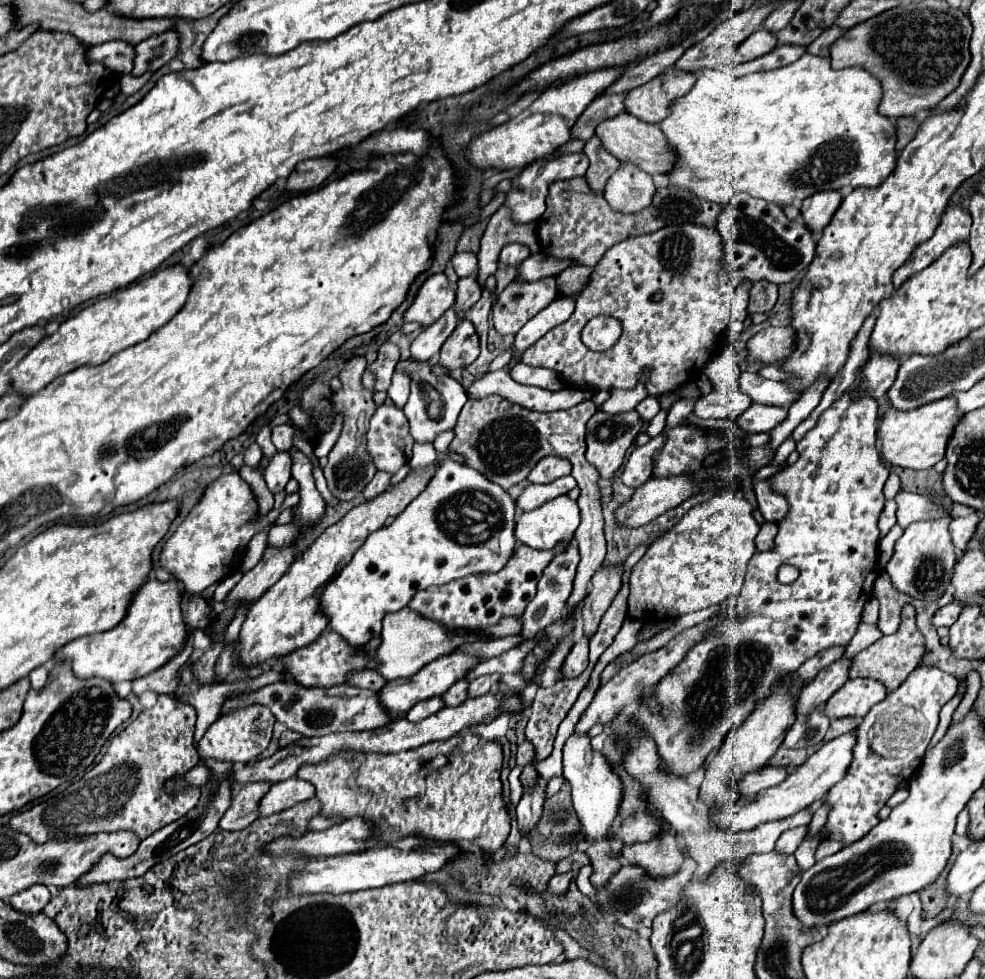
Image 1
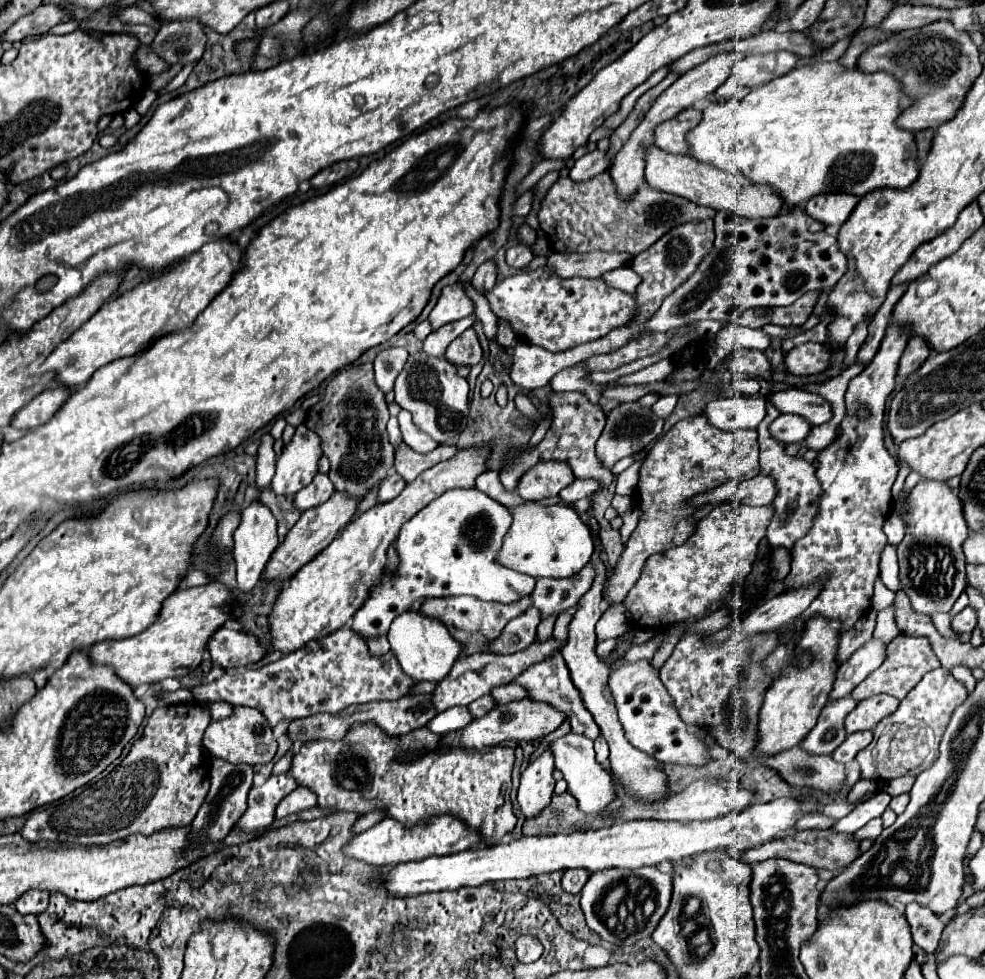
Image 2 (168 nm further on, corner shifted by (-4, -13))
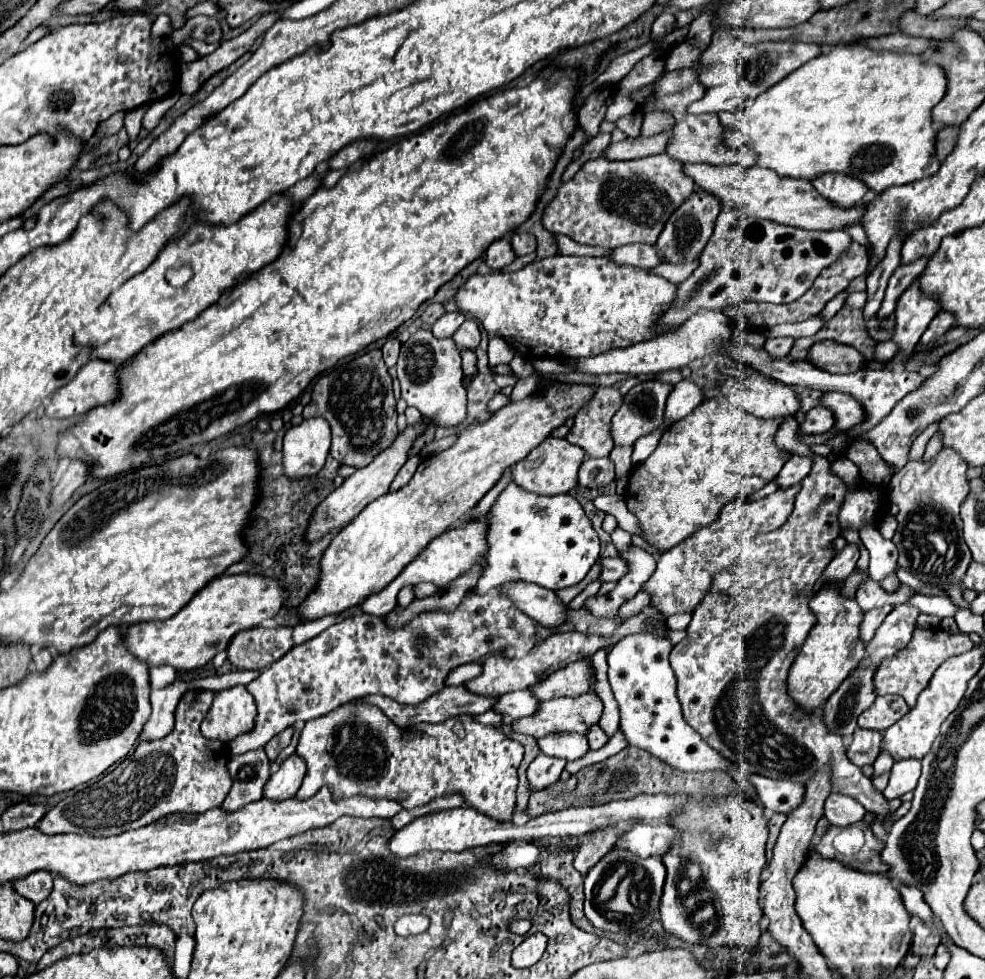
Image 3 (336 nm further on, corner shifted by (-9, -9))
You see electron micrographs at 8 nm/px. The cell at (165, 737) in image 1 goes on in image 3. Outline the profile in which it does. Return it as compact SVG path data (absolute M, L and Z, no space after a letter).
M187 691L177 705L175 727L167 737L155 741L141 739L137 749L113 771L51 807L39 821L39 831L47 835L87 833L109 837L139 829L169 813L205 813L219 807L231 789L231 777L227 773L227 747L205 739L199 729L211 703L213 691Z

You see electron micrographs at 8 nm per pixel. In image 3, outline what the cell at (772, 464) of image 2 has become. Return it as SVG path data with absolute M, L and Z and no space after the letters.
M787 415L779 423L779 431L775 433L775 443L783 447L783 451L791 455L809 455L813 459L811 473L801 481L801 489L795 497L795 509L777 531L757 535L755 547L759 555L753 555L757 561L739 559L727 571L715 575L711 591L699 603L693 613L693 619L687 627L687 637L679 641L669 655L671 669L677 677L677 697L683 707L685 721L723 757L737 761L749 773L759 773L771 779L807 783L815 771L827 767L831 771L831 791L843 793L859 801L867 811L877 817L887 817L887 799L873 789L871 779L867 779L859 767L855 767L847 755L845 745L839 735L827 731L819 713L803 715L795 711L795 703L787 693L787 671L801 649L807 633L815 625L815 617L809 611L809 595L819 579L825 565L835 555L831 549L831 541L839 535L841 527L837 521L839 507L845 497L843 481L829 473L829 459L821 455L813 455L811 449L803 443L797 433L799 425L795 415Z

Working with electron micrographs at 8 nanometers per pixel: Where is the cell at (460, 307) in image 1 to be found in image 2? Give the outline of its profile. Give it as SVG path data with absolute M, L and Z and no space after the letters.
M488 259L476 269L476 273L472 277L472 285L478 293L484 293L484 291L490 291L490 287L494 287L494 283L496 283L496 261Z

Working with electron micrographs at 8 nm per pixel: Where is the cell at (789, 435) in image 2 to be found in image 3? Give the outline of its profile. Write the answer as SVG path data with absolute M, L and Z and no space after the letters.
M813 407L811 411L805 413L799 431L803 435L819 435L819 433L827 433L831 427L833 427L833 413L825 407Z

